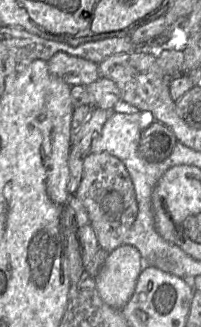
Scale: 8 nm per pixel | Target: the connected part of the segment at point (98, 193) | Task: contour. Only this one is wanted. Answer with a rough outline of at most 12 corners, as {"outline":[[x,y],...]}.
{"outline":[[87,154],[75,195],[100,247],[124,244],[139,208],[122,160]]}

